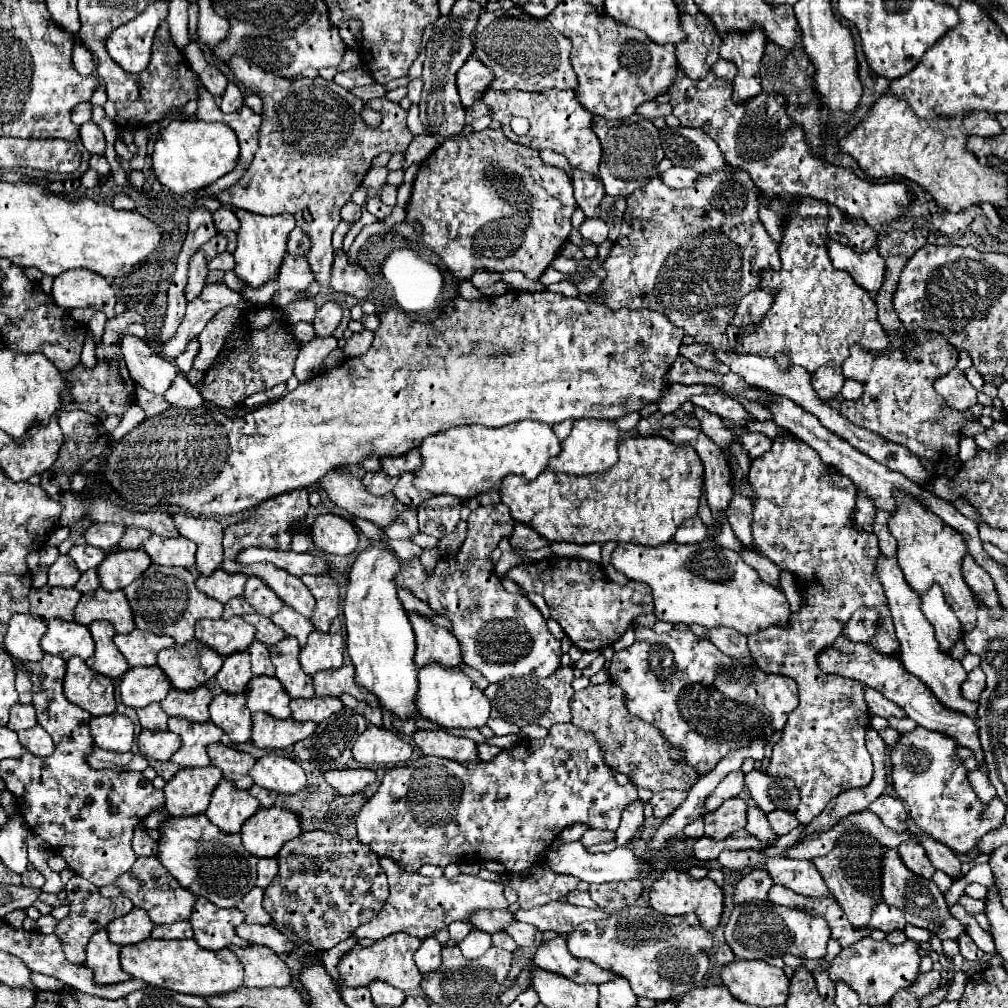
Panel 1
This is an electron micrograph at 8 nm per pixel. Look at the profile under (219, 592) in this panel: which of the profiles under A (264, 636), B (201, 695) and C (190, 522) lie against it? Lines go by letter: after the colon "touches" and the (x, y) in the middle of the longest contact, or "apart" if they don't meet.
A: apart
B: apart
C: touches (211, 574)

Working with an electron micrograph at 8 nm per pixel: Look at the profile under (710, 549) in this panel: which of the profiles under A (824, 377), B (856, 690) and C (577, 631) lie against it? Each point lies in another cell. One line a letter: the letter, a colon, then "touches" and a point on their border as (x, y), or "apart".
A: apart
B: touches (774, 626)
C: touches (650, 588)

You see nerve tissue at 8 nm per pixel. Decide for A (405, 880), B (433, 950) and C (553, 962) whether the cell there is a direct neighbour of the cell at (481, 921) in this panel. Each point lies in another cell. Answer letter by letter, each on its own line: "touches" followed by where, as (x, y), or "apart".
A: touches (483, 910)
B: apart
C: apart

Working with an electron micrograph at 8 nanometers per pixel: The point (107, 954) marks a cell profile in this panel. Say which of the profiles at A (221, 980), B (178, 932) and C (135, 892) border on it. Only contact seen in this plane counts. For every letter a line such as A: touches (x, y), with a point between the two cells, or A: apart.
A: touches (121, 966)
B: apart
C: apart

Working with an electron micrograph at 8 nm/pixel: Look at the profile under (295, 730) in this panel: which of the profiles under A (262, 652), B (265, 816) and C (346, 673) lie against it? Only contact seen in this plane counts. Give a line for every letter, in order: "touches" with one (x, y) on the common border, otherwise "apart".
A: apart
B: apart
C: apart

